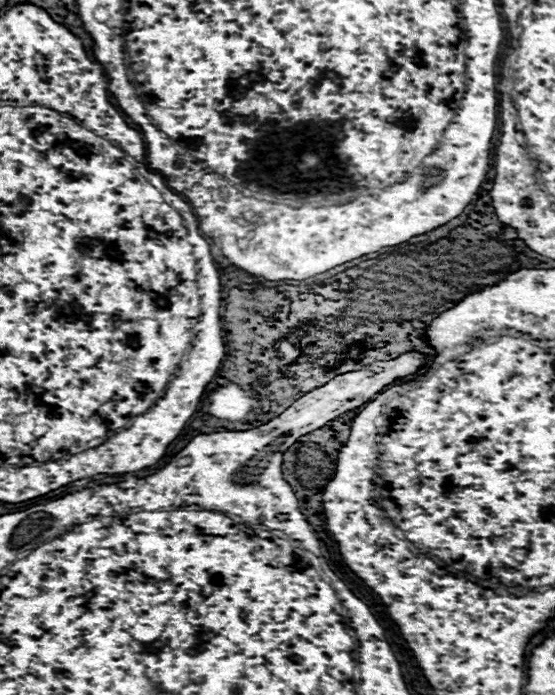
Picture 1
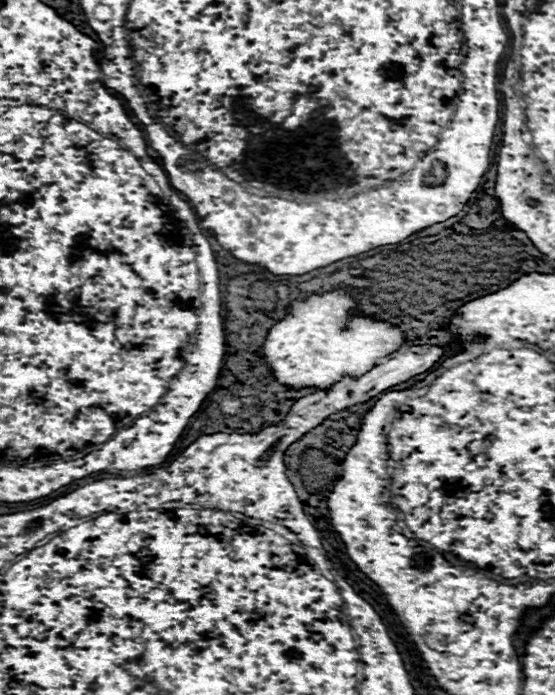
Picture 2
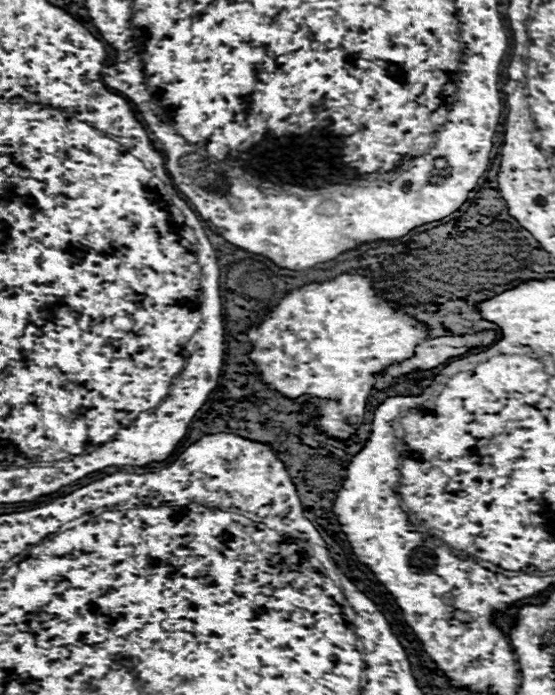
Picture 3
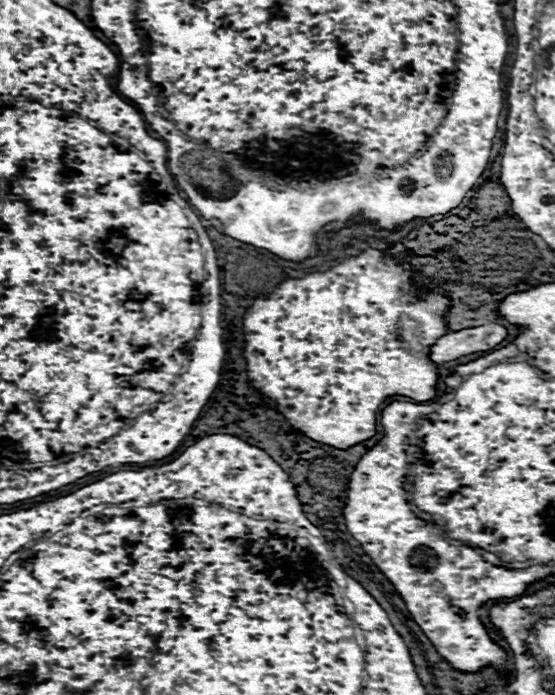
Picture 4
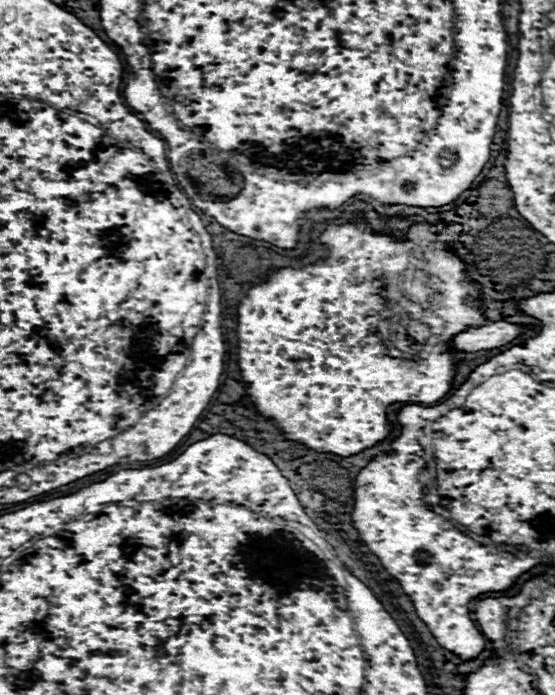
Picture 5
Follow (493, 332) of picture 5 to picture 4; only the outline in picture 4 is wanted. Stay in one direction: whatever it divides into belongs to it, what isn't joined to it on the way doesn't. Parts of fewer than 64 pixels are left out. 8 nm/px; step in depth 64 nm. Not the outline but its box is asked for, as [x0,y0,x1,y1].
[430,324,506,364]

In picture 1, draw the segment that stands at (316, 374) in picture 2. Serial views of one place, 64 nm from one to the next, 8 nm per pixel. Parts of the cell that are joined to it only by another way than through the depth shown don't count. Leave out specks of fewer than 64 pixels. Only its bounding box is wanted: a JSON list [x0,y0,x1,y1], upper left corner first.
[278,340,300,364]

